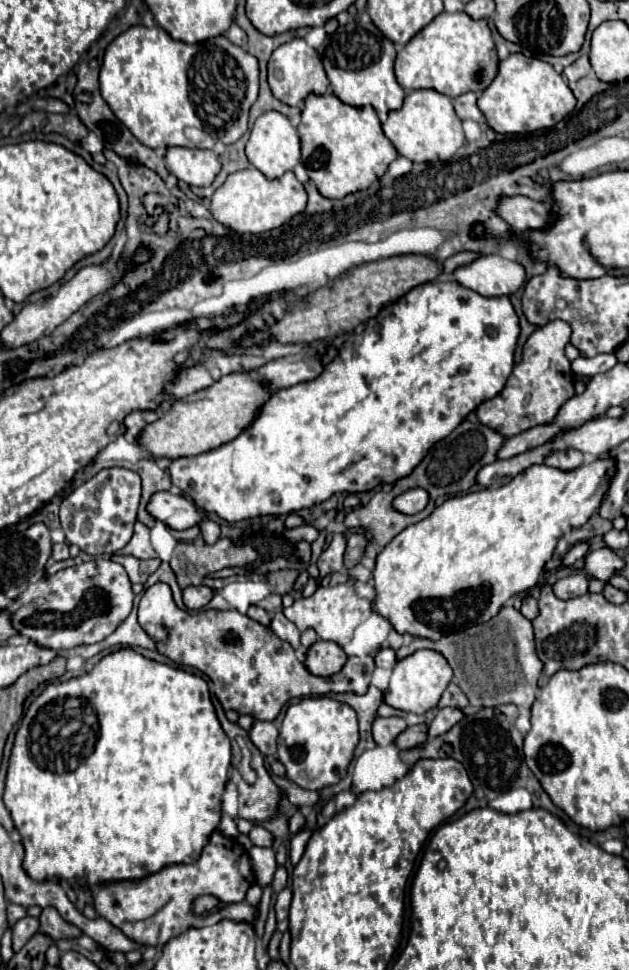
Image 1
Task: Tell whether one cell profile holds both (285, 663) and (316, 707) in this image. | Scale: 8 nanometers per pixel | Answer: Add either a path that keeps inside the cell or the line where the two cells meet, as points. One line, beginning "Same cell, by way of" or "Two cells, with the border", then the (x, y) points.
Two cells, with the border (298, 700), (304, 699), (305, 697), (322, 697), (327, 695)

